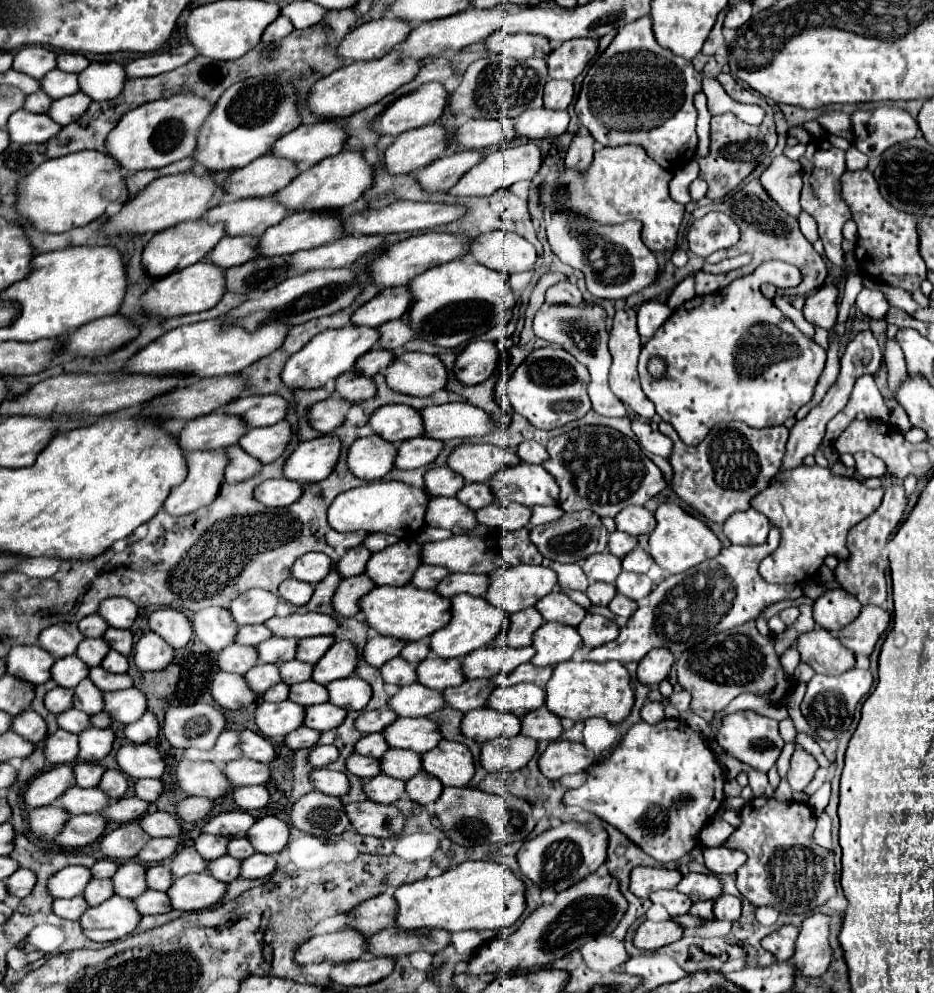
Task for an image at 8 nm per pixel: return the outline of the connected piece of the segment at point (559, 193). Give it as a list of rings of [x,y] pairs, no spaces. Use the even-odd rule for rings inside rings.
[[[621,145],[621,147],[603,147],[601,151],[595,151],[595,157],[589,165],[587,171],[577,171],[577,169],[565,169],[559,167],[559,177],[553,183],[543,183],[539,189],[539,197],[541,197],[541,205],[543,209],[549,211],[571,211],[575,215],[581,215],[589,221],[595,221],[599,225],[619,225],[625,223],[629,219],[635,219],[639,223],[643,223],[643,233],[641,239],[645,241],[645,245],[651,251],[669,251],[675,247],[677,243],[677,231],[683,219],[683,205],[677,205],[671,197],[669,197],[669,181],[671,181],[671,173],[661,169],[657,163],[653,163],[645,149],[639,145]]]

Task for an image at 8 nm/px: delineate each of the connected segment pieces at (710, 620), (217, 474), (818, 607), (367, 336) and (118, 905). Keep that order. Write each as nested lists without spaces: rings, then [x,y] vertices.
[[[773,527],[763,545],[729,545],[723,547],[717,557],[703,561],[701,565],[685,573],[669,575],[649,593],[649,605],[639,607],[631,615],[627,625],[621,627],[619,637],[607,645],[591,649],[587,661],[641,661],[655,647],[667,647],[671,653],[675,653],[675,657],[679,657],[685,649],[691,649],[693,645],[707,641],[713,633],[721,633],[725,629],[757,619],[759,613],[771,603],[801,597],[801,587],[771,585],[759,577],[759,563],[777,547],[779,531]]]
[[[223,449],[205,451],[205,453],[187,453],[187,479],[175,487],[163,503],[163,509],[169,515],[193,513],[217,497],[223,483],[225,471],[225,453]]]
[[[835,587],[815,599],[813,617],[819,627],[837,635],[841,627],[849,625],[861,613],[861,607],[863,605],[849,591]]]
[[[345,325],[341,329],[329,329],[325,333],[319,333],[305,345],[301,351],[297,351],[289,361],[285,363],[285,369],[281,373],[285,385],[289,389],[317,389],[323,387],[329,379],[339,377],[345,371],[351,371],[355,361],[371,351],[377,343],[377,329],[373,327],[357,327],[357,325]]]
[[[113,895],[97,907],[89,907],[85,915],[81,915],[79,923],[83,933],[97,943],[109,943],[127,937],[139,923],[141,915],[133,907],[131,899]]]

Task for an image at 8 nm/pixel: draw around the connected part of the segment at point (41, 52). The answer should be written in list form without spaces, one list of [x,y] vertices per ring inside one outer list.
[[[29,45],[23,47],[19,53],[15,53],[13,59],[13,69],[17,69],[19,73],[25,73],[29,77],[41,79],[49,69],[55,69],[55,59],[57,55],[45,47],[39,45]]]

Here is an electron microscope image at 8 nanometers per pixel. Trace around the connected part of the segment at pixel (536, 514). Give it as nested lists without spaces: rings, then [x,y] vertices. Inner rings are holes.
[[[537,505],[531,509],[531,521],[527,525],[527,529],[533,529],[537,525],[545,525],[549,521],[557,521],[559,517],[563,517],[563,509],[559,505]]]

